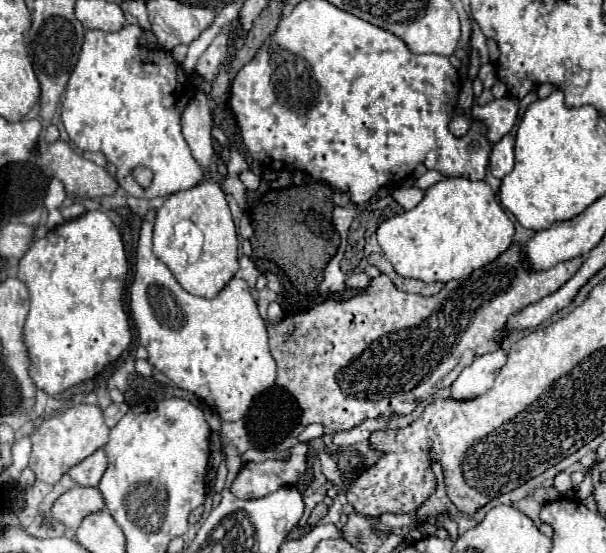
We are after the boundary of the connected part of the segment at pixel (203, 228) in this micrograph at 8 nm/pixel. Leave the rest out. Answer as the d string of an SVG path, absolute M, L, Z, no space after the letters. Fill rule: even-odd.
M202 181L200 185L172 193L154 219L154 255L172 271L176 281L192 295L214 299L220 289L236 275L238 271L238 237L236 227L220 185L212 181Z

